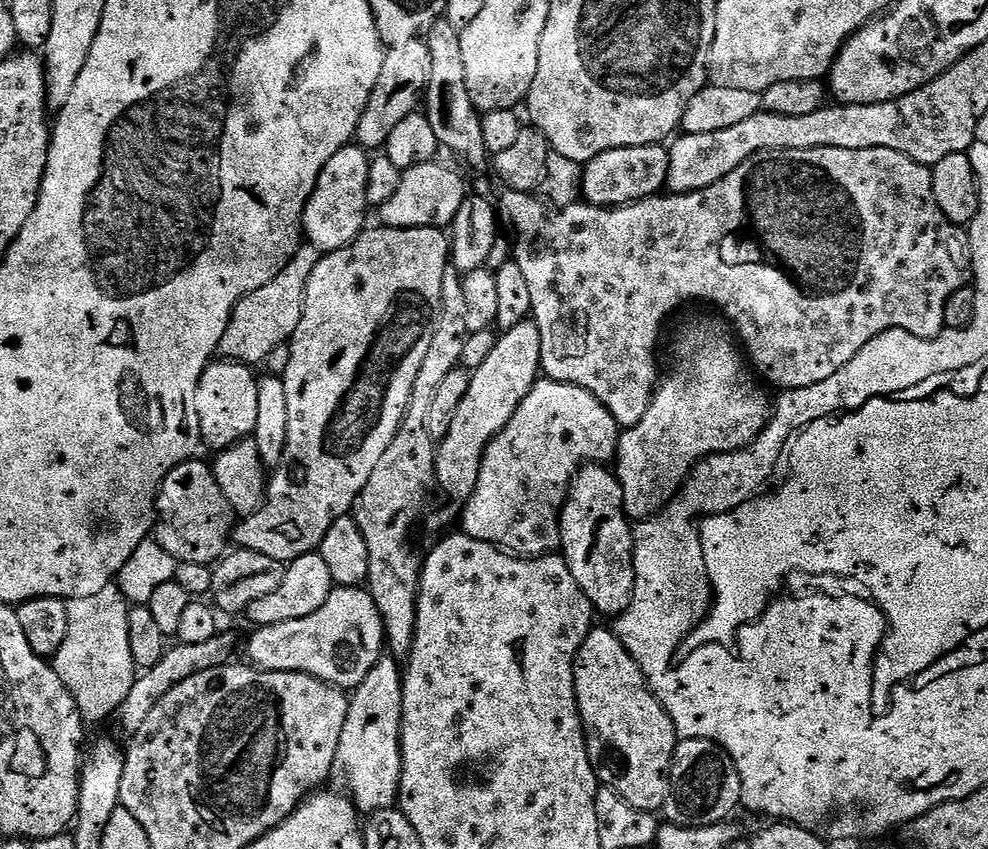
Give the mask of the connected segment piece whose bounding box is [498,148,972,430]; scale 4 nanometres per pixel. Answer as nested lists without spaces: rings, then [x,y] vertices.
[[[807,148],[759,152],[730,170],[726,178],[714,182],[714,186],[706,186],[697,192],[647,196],[645,200],[618,208],[598,208],[595,204],[579,202],[580,204],[568,204],[557,212],[551,212],[539,200],[539,195],[507,190],[501,193],[498,216],[503,223],[505,220],[512,227],[512,232],[516,235],[516,241],[510,244],[510,256],[522,270],[530,290],[533,303],[530,316],[535,320],[542,338],[540,366],[543,375],[549,380],[577,384],[579,388],[592,392],[594,398],[598,398],[606,410],[610,410],[616,423],[624,430],[642,422],[652,401],[652,393],[658,387],[656,347],[660,344],[660,331],[663,330],[668,315],[691,300],[713,304],[721,312],[719,315],[734,329],[751,367],[769,385],[777,384],[777,389],[787,390],[826,382],[826,378],[838,374],[838,370],[842,370],[842,366],[846,366],[846,362],[850,362],[850,358],[854,358],[854,354],[858,354],[858,350],[862,350],[870,338],[878,338],[878,334],[891,328],[906,330],[919,340],[933,340],[945,329],[943,319],[946,302],[956,290],[969,286],[972,276],[972,250],[967,231],[961,225],[950,222],[946,214],[942,214],[938,198],[934,198],[931,167],[914,162],[914,158],[906,158],[906,154],[898,154],[898,150],[889,148]]]

